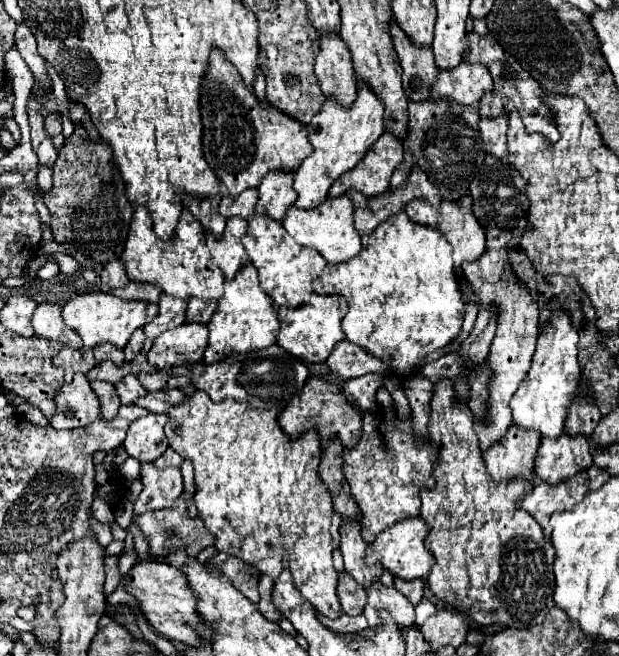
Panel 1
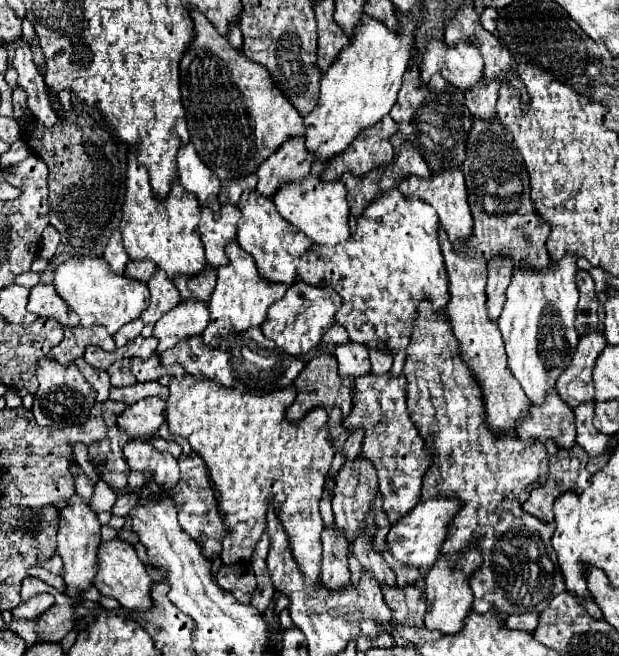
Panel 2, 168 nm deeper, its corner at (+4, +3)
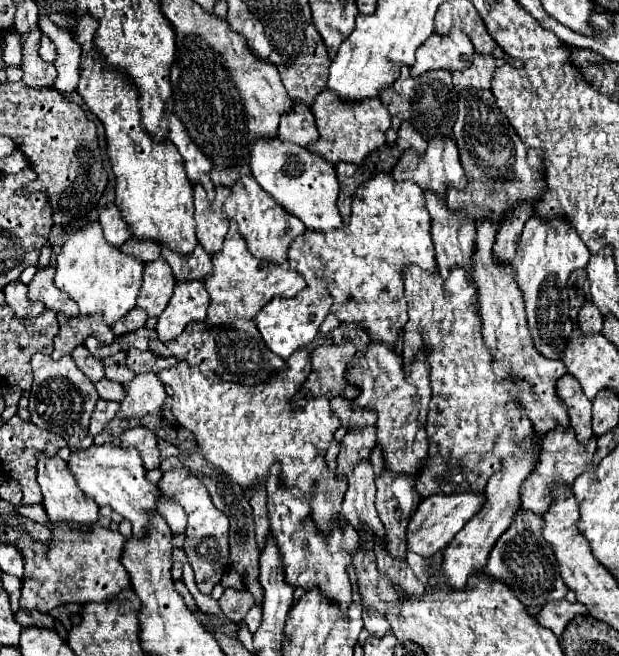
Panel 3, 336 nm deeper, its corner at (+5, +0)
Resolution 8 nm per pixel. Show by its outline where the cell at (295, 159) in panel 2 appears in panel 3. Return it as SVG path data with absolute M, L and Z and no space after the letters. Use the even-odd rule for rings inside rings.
M293 107L287 115L281 117L279 139L289 141L301 147L309 147L319 139L319 131L315 125L315 117L305 107Z

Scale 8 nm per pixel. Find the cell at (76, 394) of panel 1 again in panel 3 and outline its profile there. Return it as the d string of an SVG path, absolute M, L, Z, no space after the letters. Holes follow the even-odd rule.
M35 353L31 357L31 365L35 375L27 407L31 413L31 421L41 429L61 435L71 449L81 447L81 441L87 437L87 427L93 407L99 399L95 385L77 369L77 365L69 355L61 357L59 361L53 361L49 355Z

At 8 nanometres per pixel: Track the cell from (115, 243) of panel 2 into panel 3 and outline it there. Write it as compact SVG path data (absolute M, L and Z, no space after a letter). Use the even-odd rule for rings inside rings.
M109 205L101 217L99 217L99 223L103 227L103 233L105 233L105 239L113 245L113 247L121 247L127 239L129 239L129 231L125 231L125 221L121 219L119 211L115 205Z

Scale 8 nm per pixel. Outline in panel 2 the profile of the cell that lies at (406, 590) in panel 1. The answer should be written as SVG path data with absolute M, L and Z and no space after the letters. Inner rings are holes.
M388 546L384 548L382 556L384 556L386 562L390 564L390 568L396 572L396 582L398 582L400 588L406 586L406 584L414 584L414 580L418 578L418 568L406 568L404 564L398 564L398 562L390 556L390 548L388 548Z

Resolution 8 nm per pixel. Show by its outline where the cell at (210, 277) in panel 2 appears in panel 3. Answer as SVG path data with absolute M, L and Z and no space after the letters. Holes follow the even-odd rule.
M197 245L197 251L193 251L189 259L181 259L181 255L173 255L173 251L161 251L161 257L171 265L173 275L179 283L205 281L211 275L211 257L201 245Z

